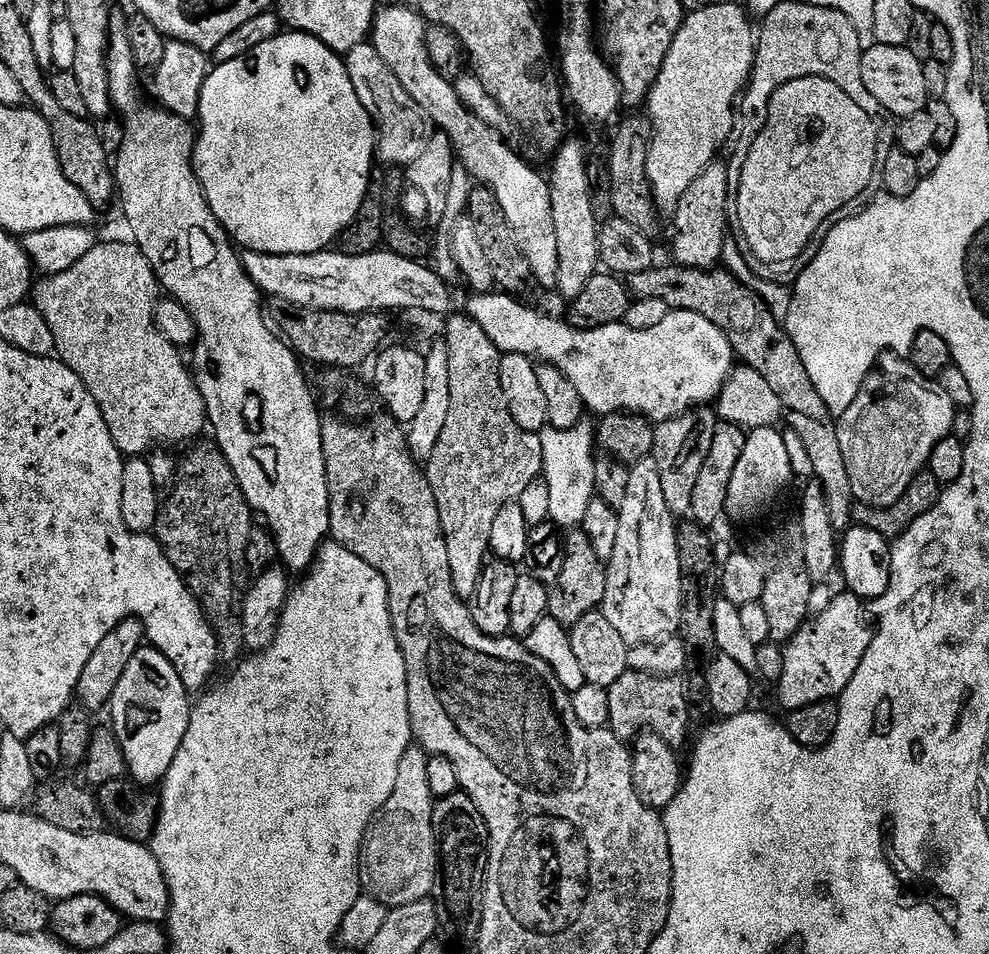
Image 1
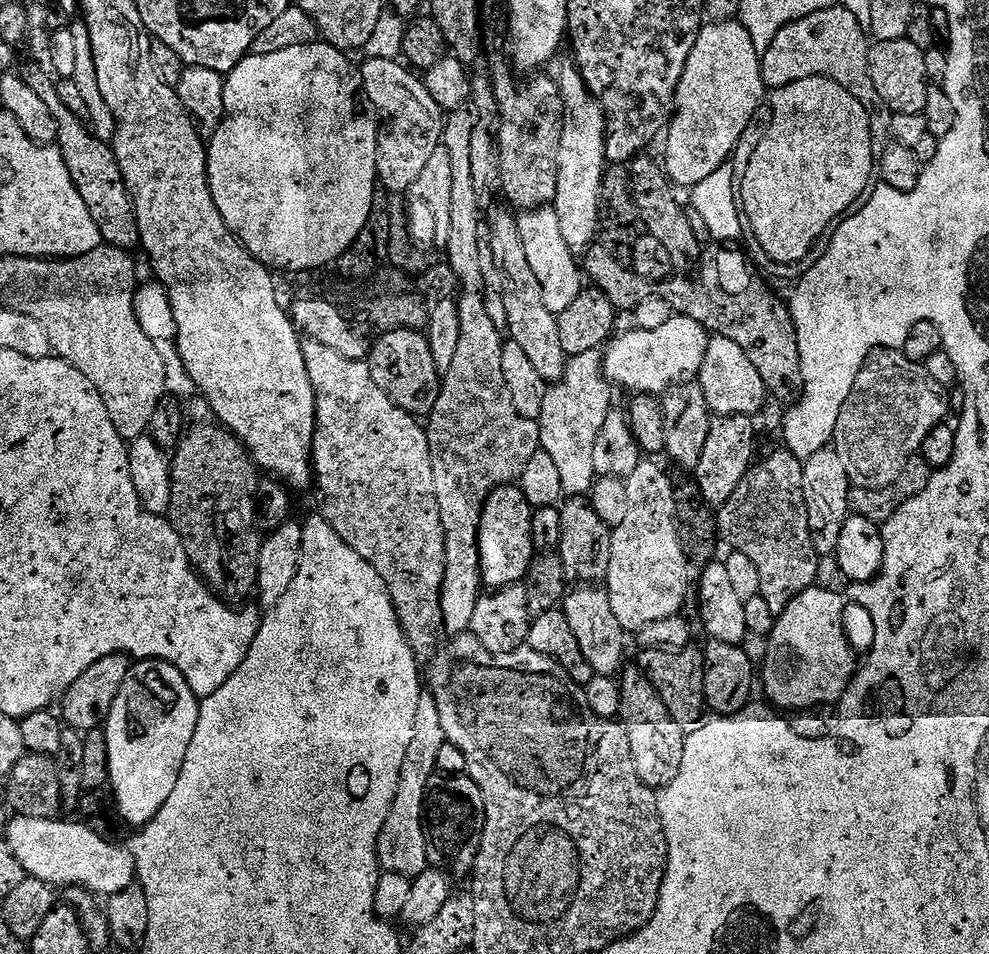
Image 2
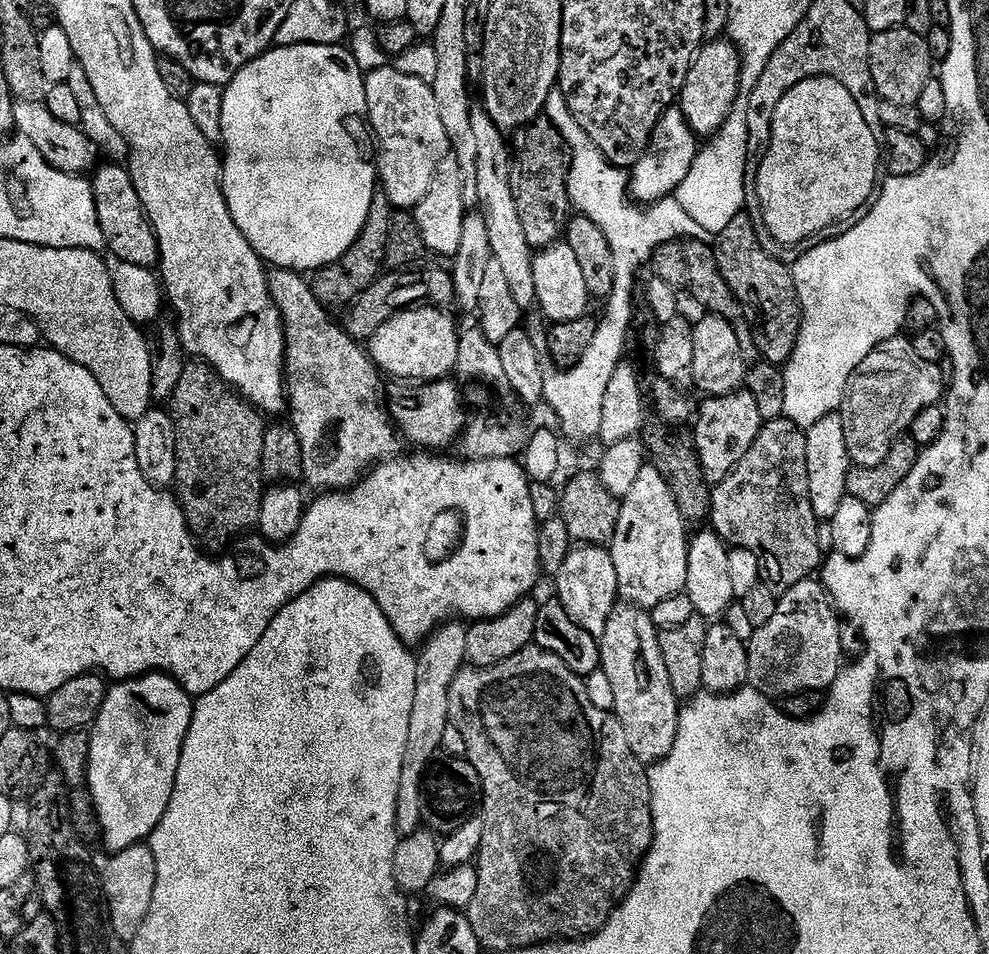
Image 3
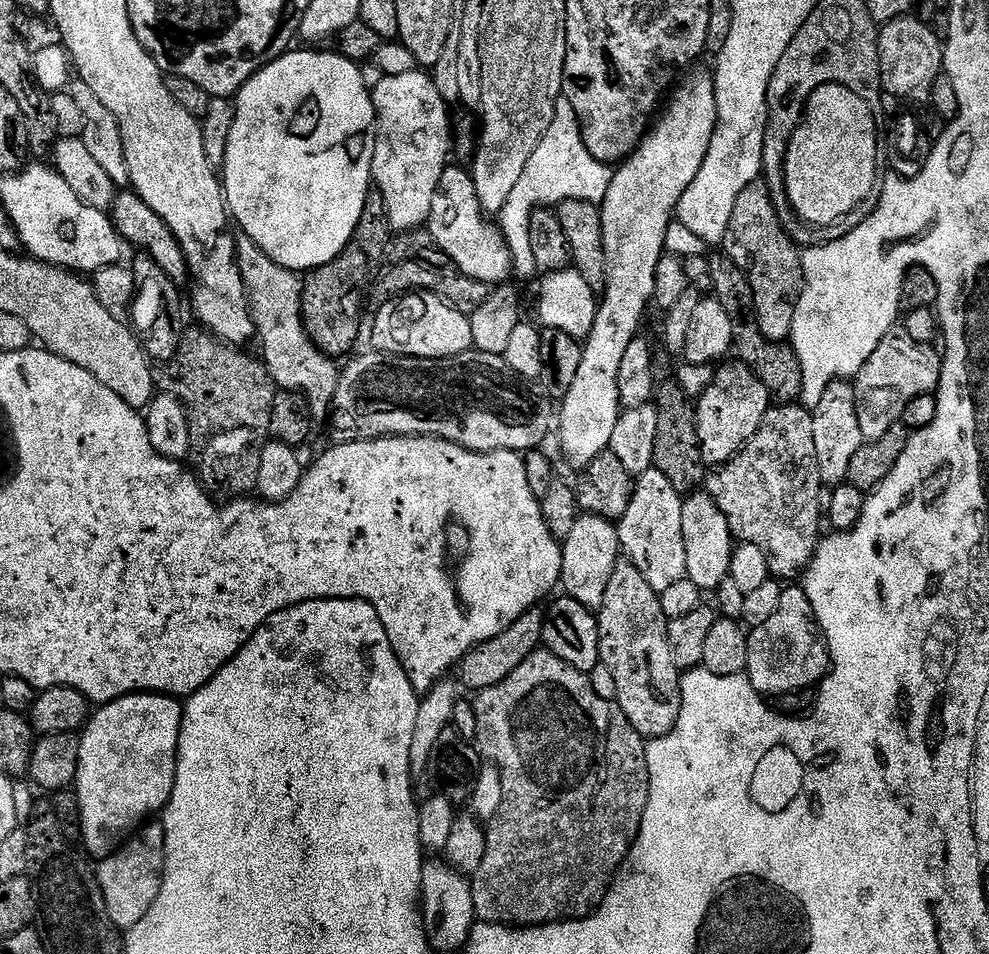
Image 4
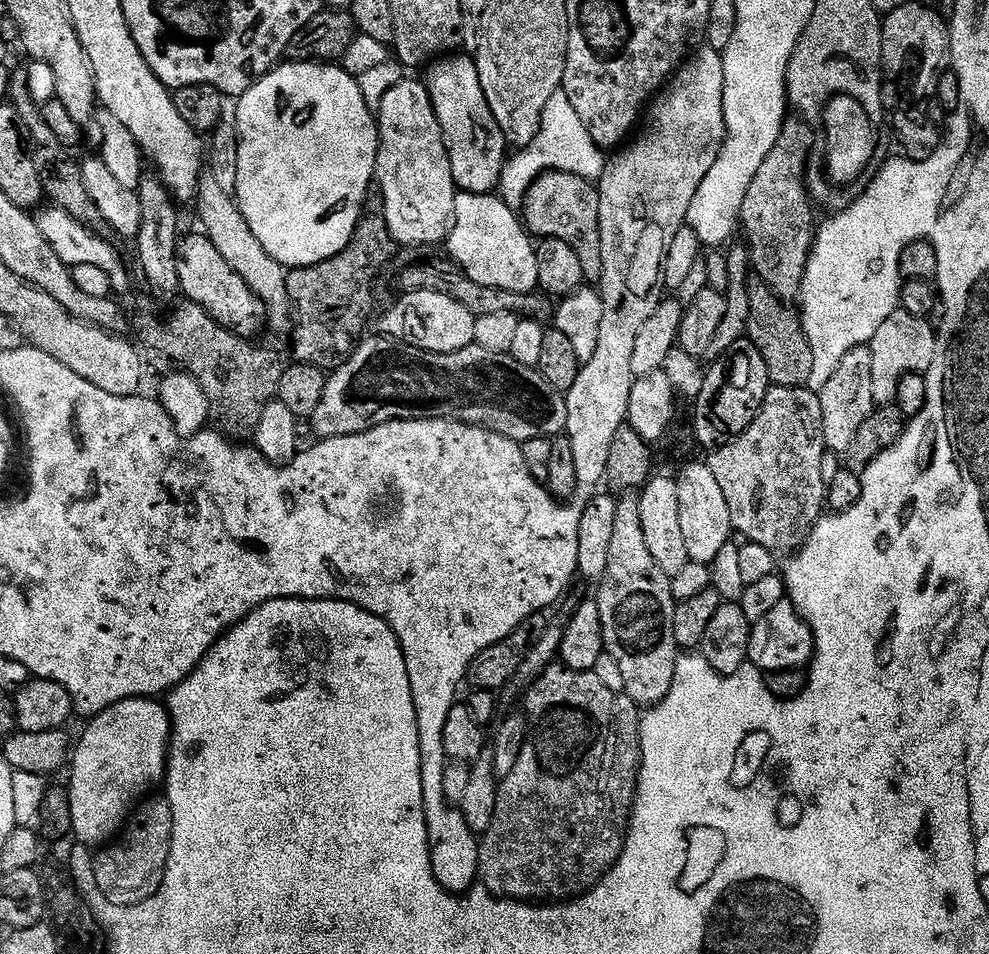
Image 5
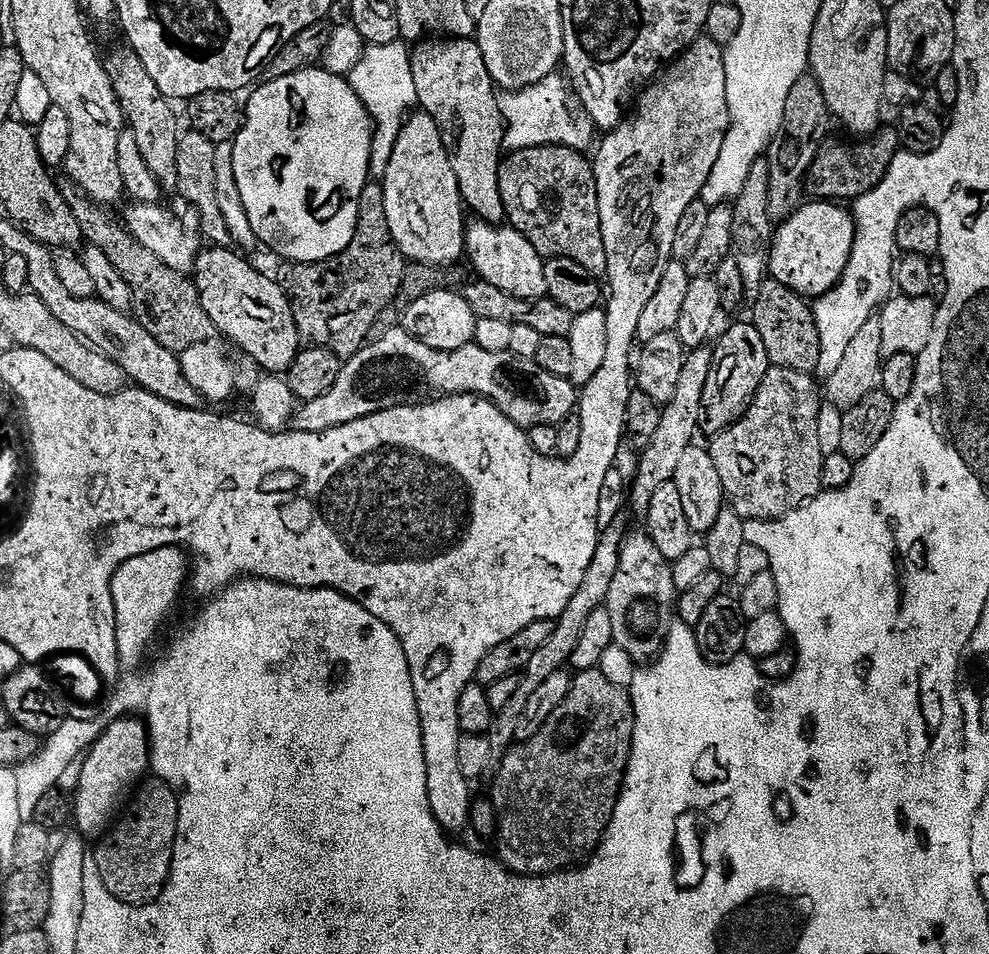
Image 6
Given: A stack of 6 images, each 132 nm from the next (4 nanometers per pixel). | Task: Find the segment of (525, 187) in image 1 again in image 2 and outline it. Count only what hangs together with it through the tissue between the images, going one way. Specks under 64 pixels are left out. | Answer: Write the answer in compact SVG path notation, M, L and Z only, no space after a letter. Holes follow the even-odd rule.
M545 206L525 211L519 217L522 246L526 246L526 258L538 277L538 286L542 286L542 294L550 310L557 314L564 312L574 298L578 298L582 287L582 268L578 257L566 244L562 236L562 226L558 226L558 214L555 207Z

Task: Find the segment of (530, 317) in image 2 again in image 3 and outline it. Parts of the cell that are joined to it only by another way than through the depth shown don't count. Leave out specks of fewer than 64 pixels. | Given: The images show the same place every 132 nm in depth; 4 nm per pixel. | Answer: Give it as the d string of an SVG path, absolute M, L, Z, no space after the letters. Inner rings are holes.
M483 106L472 109L470 126L474 133L474 150L476 151L476 194L475 199L482 204L482 215L486 222L486 232L490 234L490 250L492 259L502 265L506 273L506 282L514 294L514 302L522 310L528 310L536 304L536 287L534 286L534 270L532 257L534 250L526 242L526 233L522 231L522 222L518 218L518 206L514 194L510 190L510 170L513 157L510 146L504 142L505 133L488 117Z

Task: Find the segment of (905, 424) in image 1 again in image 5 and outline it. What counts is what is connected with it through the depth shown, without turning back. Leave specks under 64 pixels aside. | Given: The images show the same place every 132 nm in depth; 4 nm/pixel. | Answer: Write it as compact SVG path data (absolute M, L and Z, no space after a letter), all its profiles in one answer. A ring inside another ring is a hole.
M903 310L895 311L877 326L870 341L870 362L873 363L870 390L874 393L874 402L878 406L895 405L900 379L911 372L927 374L936 353L937 329L932 328L925 317Z

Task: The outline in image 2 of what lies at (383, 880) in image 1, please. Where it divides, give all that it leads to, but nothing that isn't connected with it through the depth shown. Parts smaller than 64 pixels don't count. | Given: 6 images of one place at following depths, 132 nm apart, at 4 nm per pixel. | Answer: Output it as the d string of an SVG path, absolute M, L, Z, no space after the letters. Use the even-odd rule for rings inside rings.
M421 691L418 706L414 710L414 730L410 730L410 742L406 745L406 758L402 758L402 774L398 778L398 794L394 794L394 802L390 806L390 814L386 814L386 822L382 822L382 834L376 839L376 857L385 872L404 875L409 878L420 876L430 867L430 837L426 831L426 786L428 780L437 771L438 749L445 744L442 720L438 718L438 702L434 702L431 691Z

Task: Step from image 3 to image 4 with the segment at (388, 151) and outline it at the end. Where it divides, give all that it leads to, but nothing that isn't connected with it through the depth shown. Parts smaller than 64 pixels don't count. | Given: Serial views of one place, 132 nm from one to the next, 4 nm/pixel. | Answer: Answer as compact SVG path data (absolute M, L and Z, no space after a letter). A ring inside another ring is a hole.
M424 70L393 77L381 75L376 88L371 89L374 110L376 111L376 145L372 151L372 178L375 187L382 190L388 223L397 233L408 234L411 228L423 229L430 218L430 210L434 206L434 194L438 194L438 182L442 182L442 174L449 167L448 151L454 148L454 131L452 120L448 117L449 101L438 94L438 86L434 86L431 75Z

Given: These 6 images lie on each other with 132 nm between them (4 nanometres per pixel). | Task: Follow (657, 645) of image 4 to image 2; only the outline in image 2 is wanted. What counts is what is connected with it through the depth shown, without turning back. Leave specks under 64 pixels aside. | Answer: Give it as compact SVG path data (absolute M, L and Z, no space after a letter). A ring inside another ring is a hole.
M625 667L619 677L622 690L622 706L619 723L626 730L626 738L630 738L630 754L634 758L634 770L638 770L638 778L646 782L653 790L665 788L682 770L682 750L684 749L685 729L677 722L670 710L662 702L656 688L648 681L643 668Z

